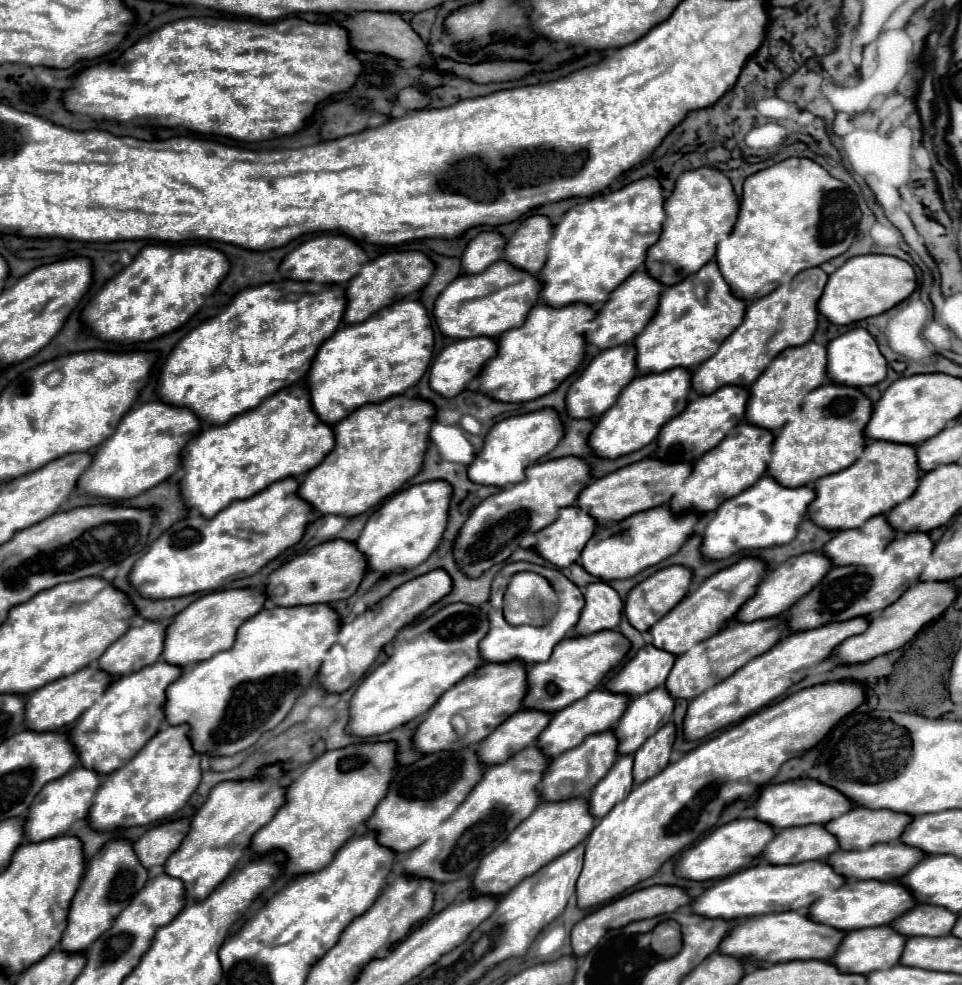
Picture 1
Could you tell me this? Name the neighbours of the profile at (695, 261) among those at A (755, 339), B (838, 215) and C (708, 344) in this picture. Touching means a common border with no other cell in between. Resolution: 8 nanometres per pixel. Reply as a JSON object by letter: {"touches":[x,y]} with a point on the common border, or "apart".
{"A":"apart","B":{"touches":[731,231]},"C":{"touches":[690,274]}}

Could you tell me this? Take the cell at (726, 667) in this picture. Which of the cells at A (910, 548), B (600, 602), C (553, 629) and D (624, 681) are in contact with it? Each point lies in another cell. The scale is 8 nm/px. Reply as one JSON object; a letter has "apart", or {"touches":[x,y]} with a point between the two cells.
{"A":{"touches":[785,622]},"B":"apart","C":"apart","D":{"touches":[669,671]}}

